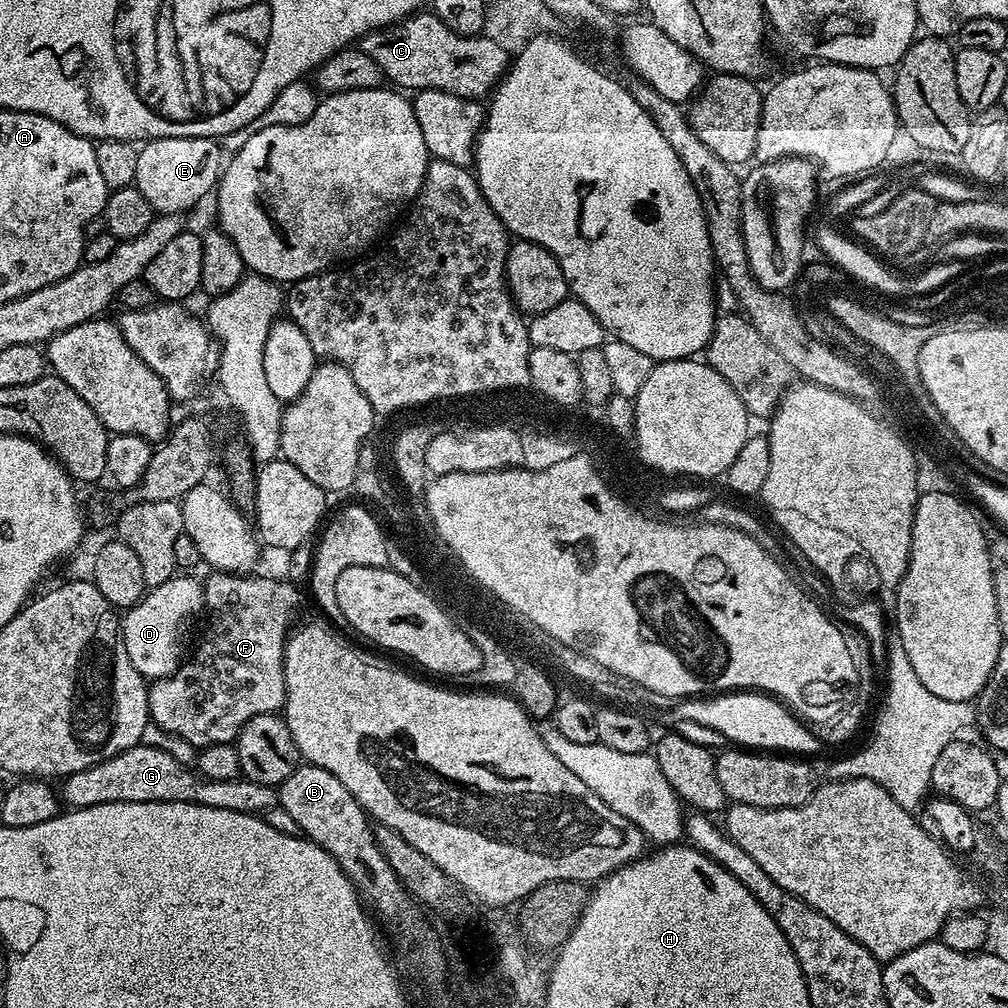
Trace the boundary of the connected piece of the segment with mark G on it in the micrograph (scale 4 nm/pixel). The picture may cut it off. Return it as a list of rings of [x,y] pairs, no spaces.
[[[138,743],[130,750],[109,760],[98,762],[72,776],[63,777],[62,800],[69,809],[89,808],[110,802],[190,802],[218,810],[234,810],[263,814],[277,807],[278,792],[271,784],[254,782],[247,778],[230,782],[205,780],[191,767],[170,758],[166,750]]]

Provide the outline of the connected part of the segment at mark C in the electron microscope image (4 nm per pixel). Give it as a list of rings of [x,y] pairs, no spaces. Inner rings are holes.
[[[431,10],[417,11],[407,16],[405,20],[398,20],[394,24],[387,24],[385,28],[375,28],[373,32],[367,32],[359,41],[358,47],[366,54],[370,54],[374,62],[378,62],[389,85],[400,90],[433,88],[446,94],[458,94],[463,100],[480,100],[487,97],[503,80],[510,63],[510,52],[497,42],[492,42],[483,34],[463,36],[461,32],[450,30],[450,26],[446,26],[446,22],[439,20],[436,13]]]

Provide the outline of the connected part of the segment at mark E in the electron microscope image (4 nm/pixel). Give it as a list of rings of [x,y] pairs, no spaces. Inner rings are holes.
[[[158,138],[139,145],[134,187],[150,202],[153,213],[180,216],[215,189],[222,171],[220,148],[213,138]]]

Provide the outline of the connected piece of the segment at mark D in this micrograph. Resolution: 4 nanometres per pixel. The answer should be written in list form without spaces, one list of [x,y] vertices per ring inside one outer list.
[[[177,574],[162,582],[157,588],[148,588],[144,597],[123,613],[120,632],[124,636],[126,654],[134,662],[134,670],[145,681],[161,680],[180,669],[185,659],[184,639],[188,627],[204,608],[204,586],[192,574]]]

